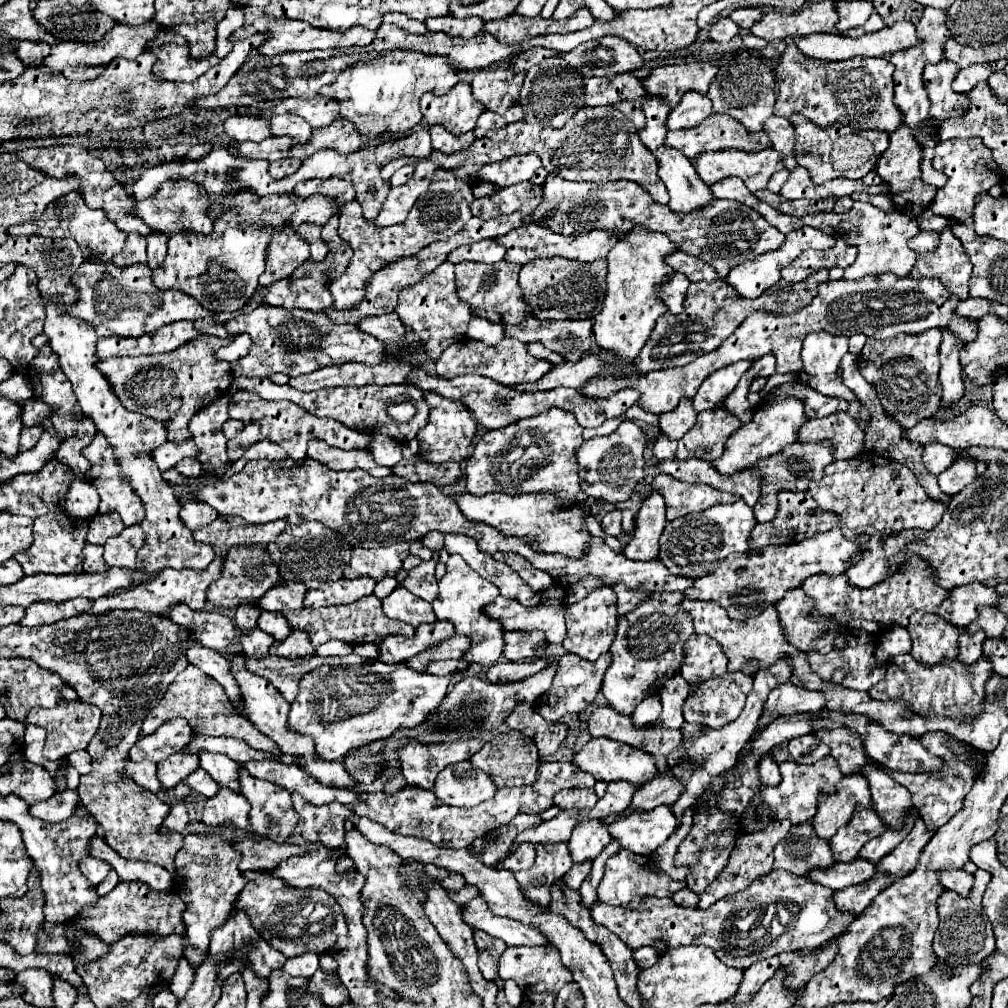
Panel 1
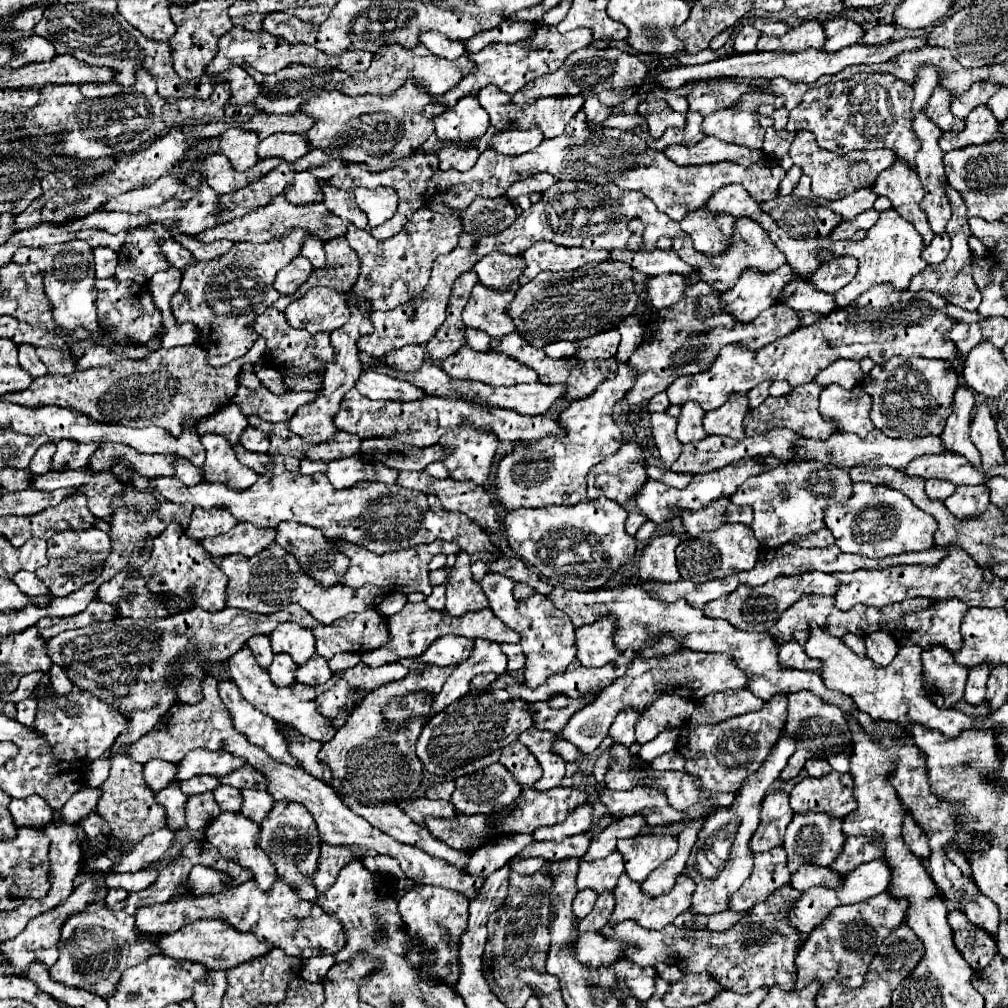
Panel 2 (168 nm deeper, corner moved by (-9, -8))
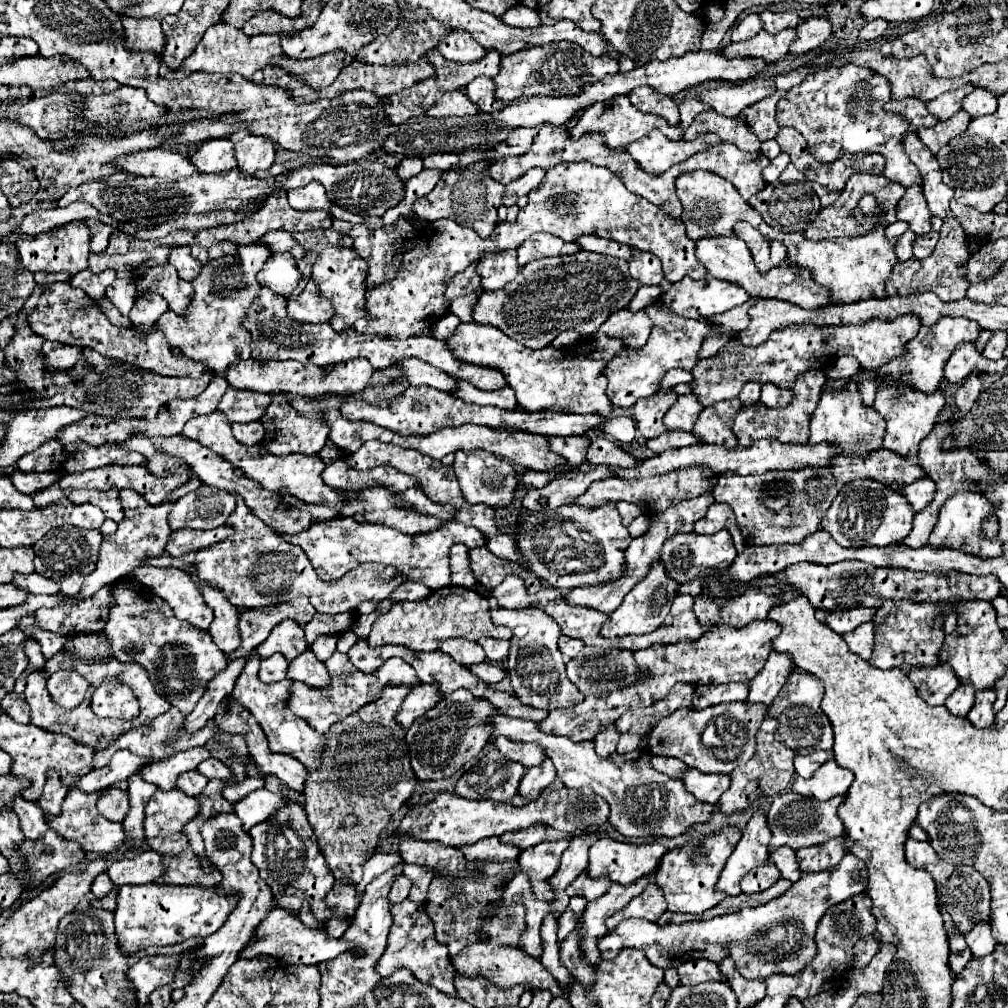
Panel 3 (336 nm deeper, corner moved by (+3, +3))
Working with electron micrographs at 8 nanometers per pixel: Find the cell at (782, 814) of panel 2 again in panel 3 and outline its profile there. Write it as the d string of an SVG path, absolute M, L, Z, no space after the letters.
M756 810L752 820L746 826L746 832L742 834L740 842L736 844L732 856L728 858L720 880L718 880L718 888L720 892L724 892L726 896L740 896L742 888L740 888L740 880L744 878L744 874L748 874L750 870L762 866L768 860L768 844L770 844L770 830L768 830L768 822L762 810Z

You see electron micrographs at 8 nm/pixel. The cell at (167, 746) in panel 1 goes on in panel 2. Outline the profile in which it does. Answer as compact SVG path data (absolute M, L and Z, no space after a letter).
M148 761L144 765L144 781L152 791L160 791L176 777L178 765L172 765L170 761Z

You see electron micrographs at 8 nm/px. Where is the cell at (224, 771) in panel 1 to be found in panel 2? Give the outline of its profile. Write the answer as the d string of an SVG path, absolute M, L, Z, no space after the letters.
M240 789L240 795L244 797L242 801L242 813L256 821L258 825L262 823L262 819L266 817L266 813L272 809L272 795L268 791L256 791L256 789Z

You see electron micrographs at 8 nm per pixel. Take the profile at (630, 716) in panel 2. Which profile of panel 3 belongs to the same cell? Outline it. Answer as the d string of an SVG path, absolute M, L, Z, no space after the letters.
M610 726L608 730L600 732L594 738L594 746L596 746L596 754L600 758L610 758L616 752L616 744L618 744L620 732L616 732L616 726Z

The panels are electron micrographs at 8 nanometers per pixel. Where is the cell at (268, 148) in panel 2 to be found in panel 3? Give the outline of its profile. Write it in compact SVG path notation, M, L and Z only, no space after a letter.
M244 136L234 144L234 156L238 160L238 170L244 176L254 176L274 164L276 144L262 136Z

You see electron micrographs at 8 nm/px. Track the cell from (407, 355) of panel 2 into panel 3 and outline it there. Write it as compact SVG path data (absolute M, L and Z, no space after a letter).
M418 358L398 362L396 366L400 366L406 372L408 382L412 386L432 386L432 388L444 390L444 392L454 392L456 390L456 380L452 376L444 374L442 370L436 370L434 366L422 362Z

